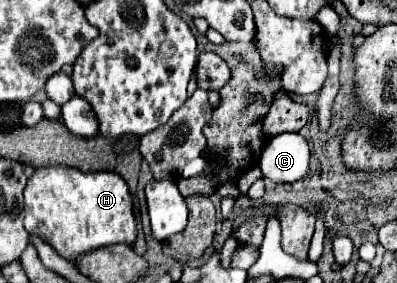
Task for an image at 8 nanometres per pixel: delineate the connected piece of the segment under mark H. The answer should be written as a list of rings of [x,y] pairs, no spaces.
[[[46,166],[34,172],[32,178],[28,178],[28,184],[24,188],[24,226],[26,232],[32,236],[42,238],[46,244],[50,244],[58,256],[62,256],[66,262],[76,266],[76,260],[92,250],[98,250],[102,246],[112,244],[134,244],[136,240],[136,218],[132,210],[132,198],[128,192],[126,182],[114,174],[114,172],[80,172],[76,168],[68,166]]]

